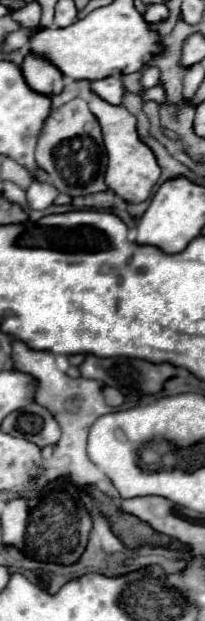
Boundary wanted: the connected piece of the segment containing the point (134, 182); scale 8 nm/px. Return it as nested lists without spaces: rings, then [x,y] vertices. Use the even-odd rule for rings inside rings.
[[[89,92],[89,110],[97,116],[101,124],[103,142],[109,156],[105,184],[109,186],[109,190],[113,190],[117,196],[121,196],[127,202],[137,204],[147,200],[151,194],[151,188],[161,176],[161,170],[157,166],[153,150],[137,134],[137,118],[125,106],[113,106],[103,98],[97,98],[97,94],[93,92]]]

